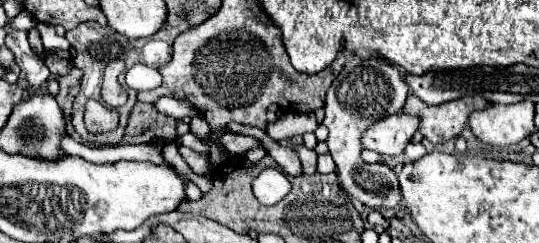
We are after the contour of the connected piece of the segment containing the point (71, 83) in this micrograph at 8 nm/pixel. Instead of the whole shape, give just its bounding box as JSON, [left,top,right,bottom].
[56,67,82,117]

